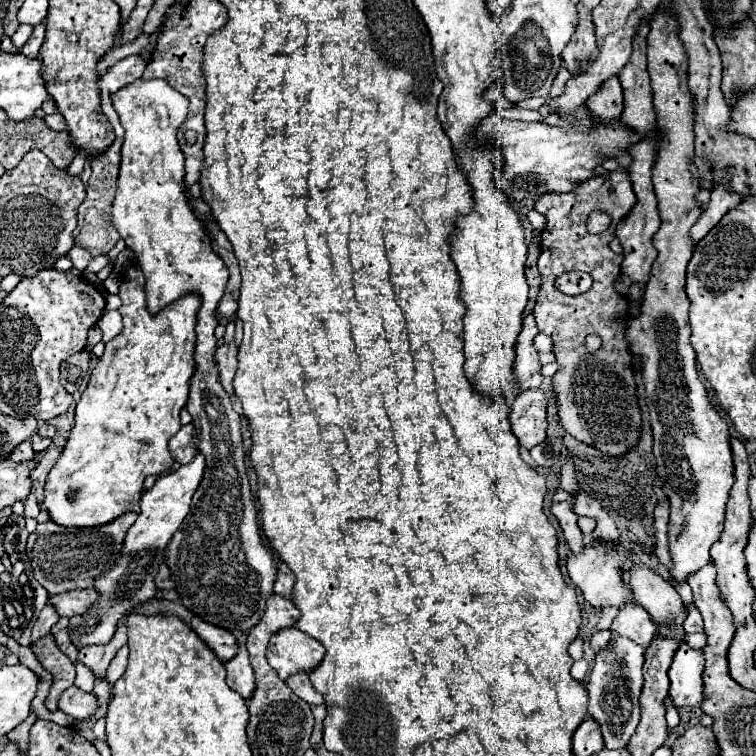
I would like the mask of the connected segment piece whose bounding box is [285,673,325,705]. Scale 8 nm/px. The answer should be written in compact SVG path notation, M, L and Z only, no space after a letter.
M297 673L297 675L293 675L291 679L287 679L285 683L293 689L293 693L295 693L297 697L301 697L303 701L307 701L309 705L321 705L321 703L325 701L323 695L311 685L307 673Z

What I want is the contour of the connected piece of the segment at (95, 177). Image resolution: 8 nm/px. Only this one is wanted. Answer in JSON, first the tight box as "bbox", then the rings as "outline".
{"bbox":[73,139,123,255],"outline":[[[115,139],[113,145],[99,157],[93,157],[91,159],[91,167],[93,167],[93,173],[91,173],[91,179],[87,183],[87,197],[85,197],[85,203],[79,205],[77,209],[77,221],[81,221],[77,225],[77,229],[73,231],[73,237],[75,241],[79,241],[79,233],[81,233],[81,227],[83,225],[97,225],[97,233],[95,239],[103,239],[103,245],[101,247],[87,247],[91,255],[107,255],[115,243],[121,239],[119,233],[115,231],[113,223],[111,223],[111,207],[113,207],[113,199],[115,199],[115,183],[117,183],[117,175],[119,175],[119,163],[121,163],[121,145],[123,145],[123,139]]]}

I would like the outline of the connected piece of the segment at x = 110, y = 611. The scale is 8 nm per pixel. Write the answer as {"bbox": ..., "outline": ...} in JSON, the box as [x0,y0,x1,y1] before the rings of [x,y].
{"bbox":[67,453,205,649],"outline":[[[199,453],[195,455],[191,463],[181,465],[177,471],[159,477],[155,485],[143,493],[141,513],[125,535],[115,567],[111,571],[105,571],[99,579],[95,579],[93,589],[99,591],[97,603],[91,605],[83,615],[69,619],[67,631],[71,635],[71,643],[77,649],[99,645],[99,643],[109,643],[111,635],[115,635],[115,627],[123,623],[123,619],[129,615],[129,611],[135,605],[147,603],[157,597],[159,589],[155,587],[153,579],[159,571],[159,565],[165,559],[165,547],[169,539],[173,537],[173,533],[179,529],[185,515],[189,513],[191,497],[201,483],[203,469],[205,469],[205,457]]]}

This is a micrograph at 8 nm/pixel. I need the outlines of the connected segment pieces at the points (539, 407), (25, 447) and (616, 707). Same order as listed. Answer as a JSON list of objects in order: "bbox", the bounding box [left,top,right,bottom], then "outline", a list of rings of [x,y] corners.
[{"bbox":[509,389,547,449],"outline":[[[543,389],[521,391],[511,405],[509,421],[519,445],[531,449],[541,443],[547,429],[547,397]]]},{"bbox":[11,439,35,461],"outline":[[[29,439],[19,443],[19,447],[15,447],[15,451],[11,453],[11,461],[27,461],[27,459],[33,459],[33,457],[35,457],[35,451],[33,451]]]},{"bbox":[587,635,643,749],"outline":[[[615,635],[613,641],[597,655],[587,691],[589,691],[589,707],[587,713],[601,727],[601,735],[607,749],[623,749],[627,747],[635,727],[639,723],[639,695],[643,687],[643,653],[635,641],[627,637]]]}]

